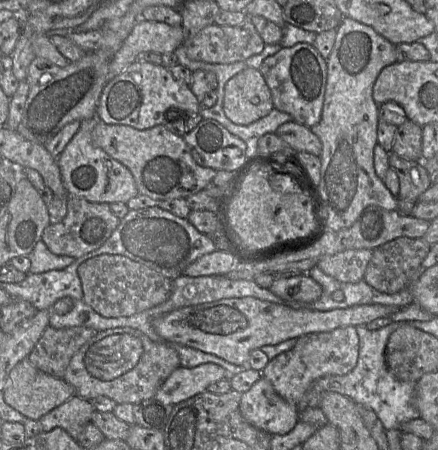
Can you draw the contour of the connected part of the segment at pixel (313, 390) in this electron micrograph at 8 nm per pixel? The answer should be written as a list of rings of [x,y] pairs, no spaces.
[[[391,321],[378,330],[369,330],[365,325],[357,326],[359,353],[356,366],[345,375],[329,375],[316,380],[305,395],[305,407],[319,407],[320,397],[324,392],[337,392],[350,398],[356,404],[372,409],[386,431],[400,429],[405,422],[420,418],[420,413],[415,406],[416,382],[398,380],[388,369],[385,360],[388,339],[400,323]]]

